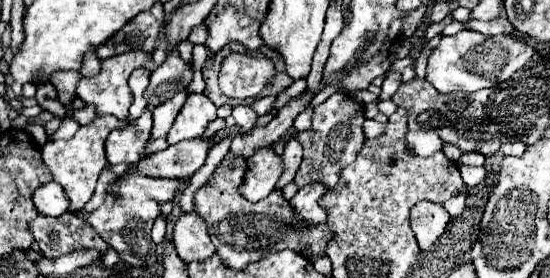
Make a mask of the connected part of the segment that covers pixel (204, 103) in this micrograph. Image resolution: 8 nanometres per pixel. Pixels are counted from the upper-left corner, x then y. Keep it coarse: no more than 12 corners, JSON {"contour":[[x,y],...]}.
{"contour":[[190,94],[168,132],[168,144],[200,138],[216,106]]}

